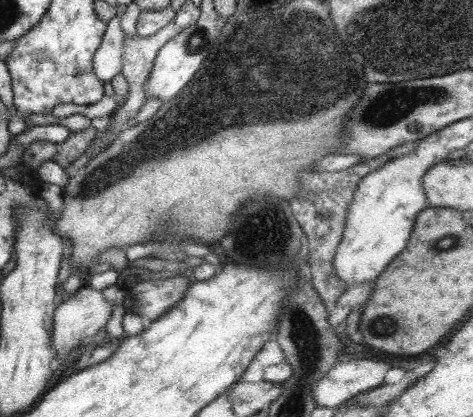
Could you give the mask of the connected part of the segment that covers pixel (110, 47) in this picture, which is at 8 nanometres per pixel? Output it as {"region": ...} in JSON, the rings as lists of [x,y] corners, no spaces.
{"region":[[[113,16],[106,23],[101,43],[91,59],[93,73],[101,82],[110,81],[120,73],[123,40],[125,35],[119,27],[119,19]]]}

